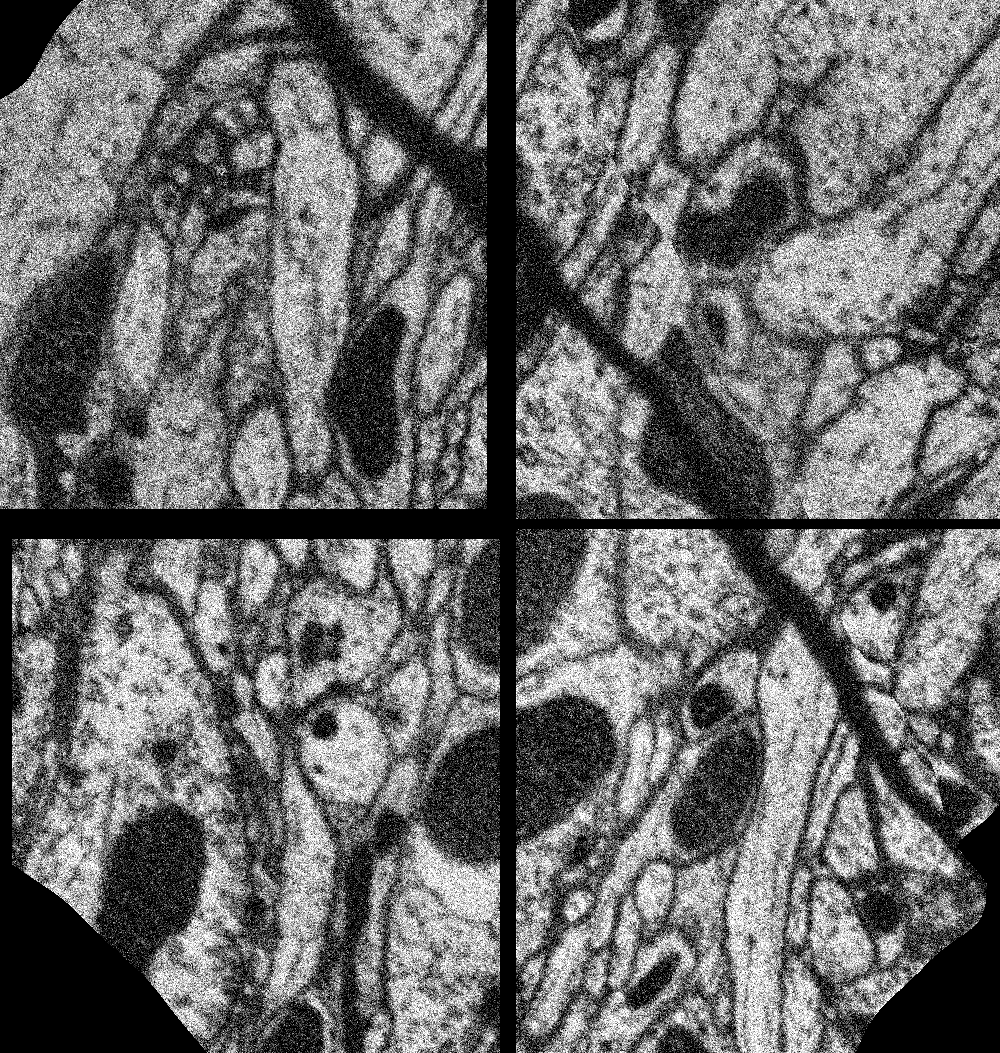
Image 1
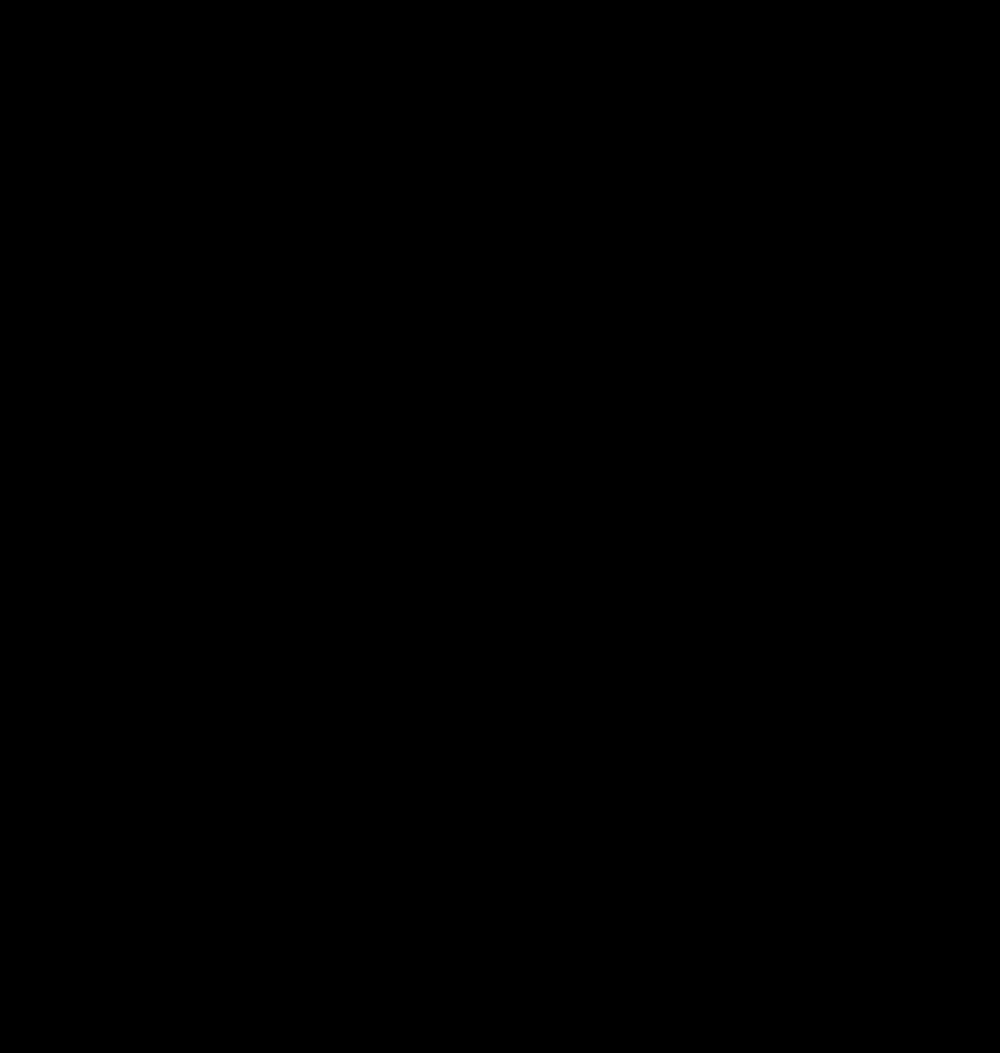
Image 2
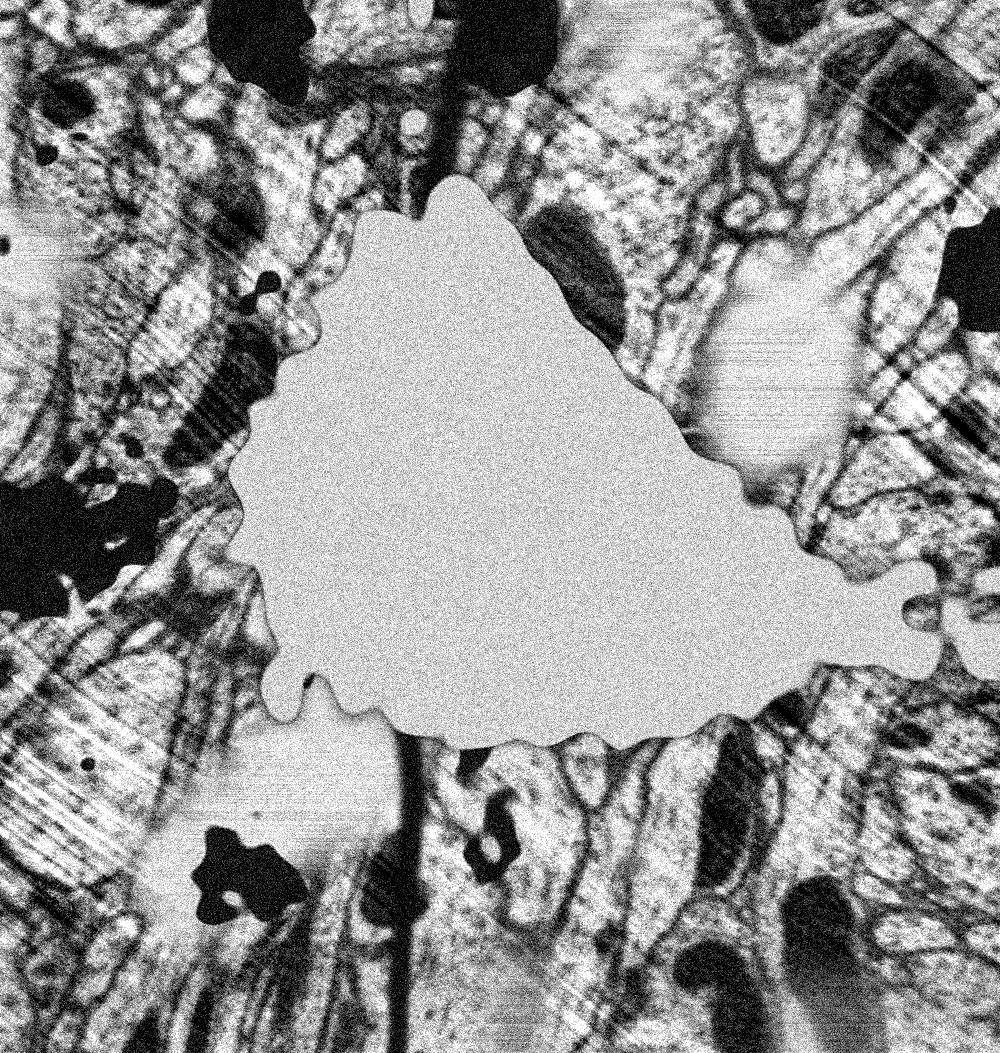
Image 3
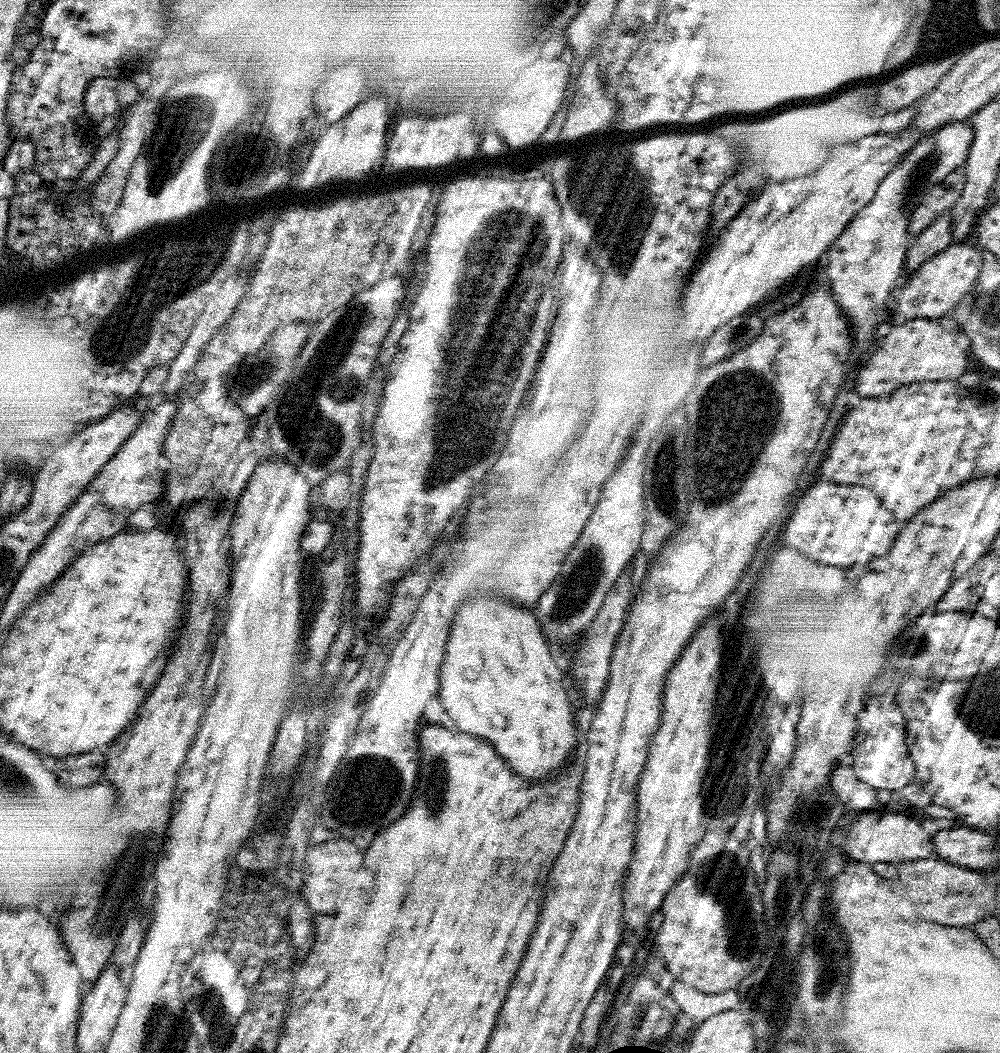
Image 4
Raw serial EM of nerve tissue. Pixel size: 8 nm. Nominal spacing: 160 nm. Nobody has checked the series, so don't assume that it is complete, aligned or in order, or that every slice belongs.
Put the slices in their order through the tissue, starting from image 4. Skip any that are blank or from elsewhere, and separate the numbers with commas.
4, 3, 1

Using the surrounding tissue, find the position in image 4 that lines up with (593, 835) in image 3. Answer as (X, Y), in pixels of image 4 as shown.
(602, 756)

